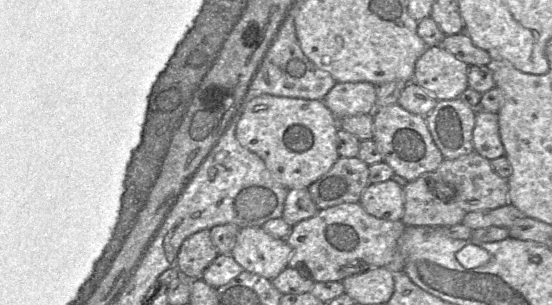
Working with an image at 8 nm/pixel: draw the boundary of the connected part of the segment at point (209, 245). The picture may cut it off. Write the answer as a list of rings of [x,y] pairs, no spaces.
[[[210,230],[198,231],[183,241],[178,253],[177,268],[186,279],[201,279],[204,270],[218,254]]]

